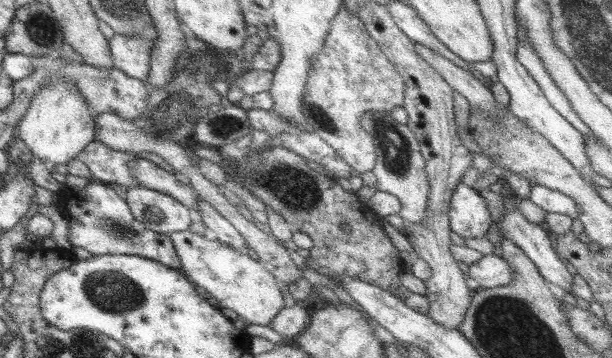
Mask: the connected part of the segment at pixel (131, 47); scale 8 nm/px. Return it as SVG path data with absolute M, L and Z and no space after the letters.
M115 34L109 40L109 49L113 67L122 70L130 78L145 81L150 72L152 43L137 37Z

